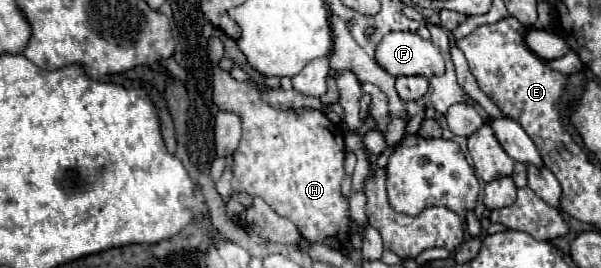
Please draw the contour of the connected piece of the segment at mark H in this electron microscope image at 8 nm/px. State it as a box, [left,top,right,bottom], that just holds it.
[209,37,351,249]

